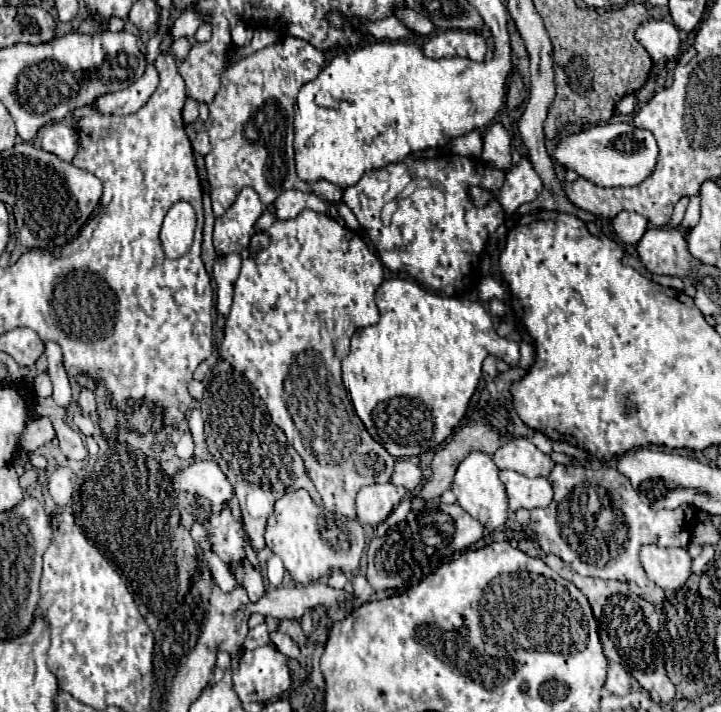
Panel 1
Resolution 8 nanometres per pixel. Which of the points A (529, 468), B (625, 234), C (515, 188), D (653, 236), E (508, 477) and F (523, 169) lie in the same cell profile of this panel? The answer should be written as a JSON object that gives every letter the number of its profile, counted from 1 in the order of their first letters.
{"A":1,"B":2,"C":3,"D":4,"E":5,"F":3}

